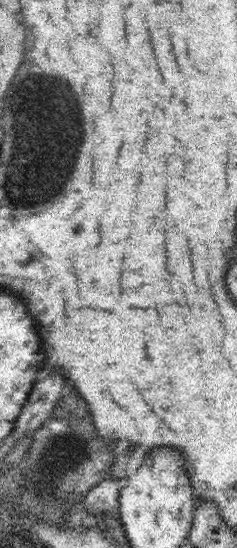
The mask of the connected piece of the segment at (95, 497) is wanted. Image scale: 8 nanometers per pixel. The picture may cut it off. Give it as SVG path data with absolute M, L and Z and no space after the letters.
M113 477L102 479L85 494L85 512L93 514L94 518L99 518L103 512L111 512L118 516L121 484L120 480Z

